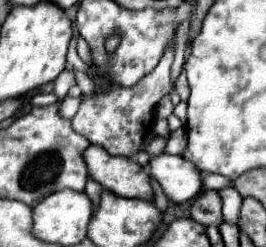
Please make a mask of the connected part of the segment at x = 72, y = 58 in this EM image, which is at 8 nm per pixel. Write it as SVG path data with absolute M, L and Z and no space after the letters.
M73 37L71 39L71 43L69 43L69 53L67 53L67 63L69 63L69 67L73 67L73 69L81 69L81 71L89 71L89 67L79 59L79 55L77 55L77 39Z

